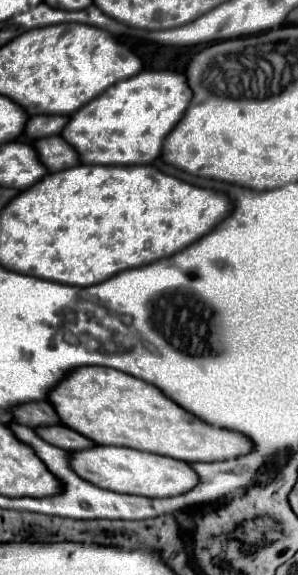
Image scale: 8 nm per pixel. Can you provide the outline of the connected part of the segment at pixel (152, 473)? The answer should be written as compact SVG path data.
M95 446L95 450L83 450L81 454L71 454L71 468L87 482L121 494L137 494L147 498L171 498L193 490L199 484L199 476L193 468L181 460L139 452L121 446Z

